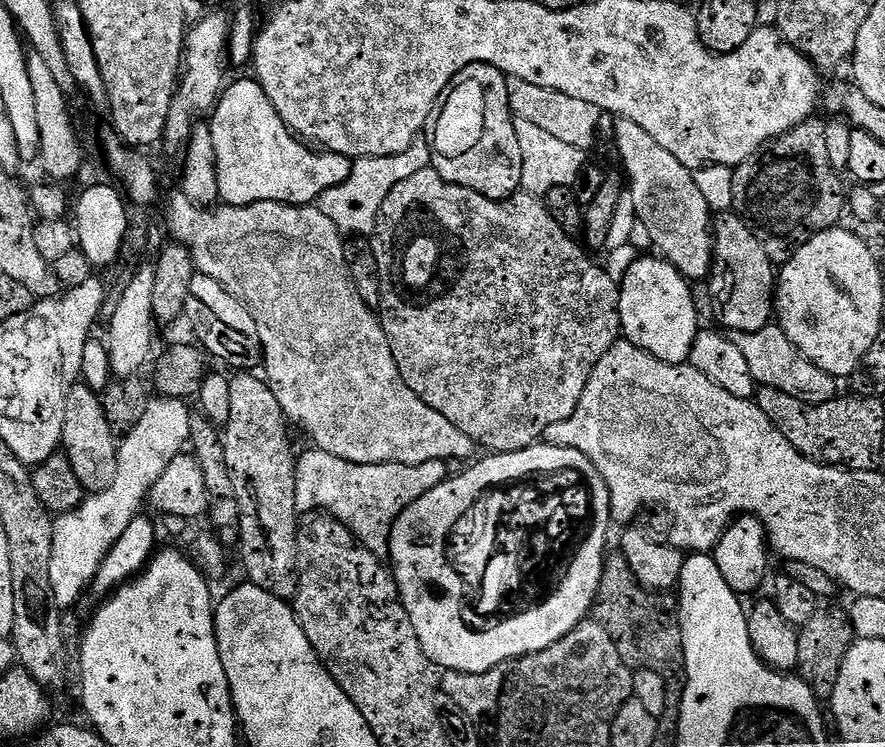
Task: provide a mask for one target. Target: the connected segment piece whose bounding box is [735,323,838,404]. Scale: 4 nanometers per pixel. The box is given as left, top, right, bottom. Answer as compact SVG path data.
M775 323L767 324L757 332L742 332L735 337L738 350L746 357L750 366L750 374L754 374L757 385L782 390L782 394L794 394L794 398L802 398L802 402L821 404L836 399L838 395L837 377L826 374L814 362L810 362L786 338L784 331Z

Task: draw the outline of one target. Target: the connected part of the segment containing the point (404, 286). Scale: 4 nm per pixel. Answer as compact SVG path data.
M431 166L426 170L418 170L418 174L406 178L406 182L398 182L398 186L394 186L394 190L390 190L390 194L386 194L386 202L382 202L382 210L378 214L376 231L371 237L370 247L378 258L378 270L380 271L380 306L378 309L380 325L386 330L386 338L390 342L394 362L398 362L398 374L402 378L402 382L406 382L406 386L410 386L410 390L414 390L414 394L418 394L418 398L422 398L422 402L426 402L426 406L430 406L430 410L438 410L438 414L442 414L442 418L446 418L446 422L454 422L454 426L458 426L458 430L462 430L462 434L470 437L481 449L488 448L484 450L489 453L517 452L523 448L528 448L543 437L547 428L555 426L557 422L566 422L566 418L570 418L570 414L574 414L574 410L578 410L578 402L582 402L582 394L586 390L586 382L592 377L594 366L598 366L598 362L602 362L606 350L610 350L610 346L614 346L617 340L621 339L619 283L612 281L606 268L599 263L596 265L587 256L589 253L579 243L577 243L578 245L576 243L577 241L573 237L566 234L566 230L562 230L562 226L553 218L550 210L546 210L541 197L532 196L529 192L521 190L508 197L507 200L491 200L466 186L446 182L446 178L442 178L442 174L438 174L435 168Z

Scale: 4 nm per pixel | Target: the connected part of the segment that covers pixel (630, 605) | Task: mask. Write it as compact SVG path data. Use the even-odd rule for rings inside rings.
M619 550L605 555L594 618L614 638L614 646L618 646L618 654L622 654L629 668L654 670L667 680L673 697L684 695L684 643L677 597L640 587L630 562Z

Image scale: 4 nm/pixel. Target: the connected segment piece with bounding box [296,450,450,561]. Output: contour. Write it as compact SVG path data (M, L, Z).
M319 450L300 452L296 458L296 511L300 514L312 514L319 510L321 513L334 517L352 531L361 546L370 550L374 558L388 560L390 550L390 534L397 518L407 510L422 494L434 490L434 486L449 479L449 465L443 460L422 462L418 466L405 464L355 464L342 458L334 458L334 454L326 454Z

